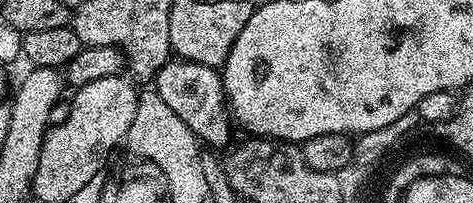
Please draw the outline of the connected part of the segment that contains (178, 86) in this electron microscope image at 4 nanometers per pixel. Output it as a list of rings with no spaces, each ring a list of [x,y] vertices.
[[[173,57],[166,65],[162,65],[162,69],[158,69],[154,90],[158,97],[162,97],[162,101],[166,101],[166,106],[174,112],[178,121],[186,121],[201,144],[221,149],[220,147],[227,148],[233,142],[234,116],[228,105],[228,96],[224,94],[224,80],[217,68]]]

